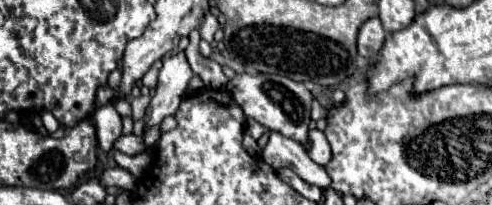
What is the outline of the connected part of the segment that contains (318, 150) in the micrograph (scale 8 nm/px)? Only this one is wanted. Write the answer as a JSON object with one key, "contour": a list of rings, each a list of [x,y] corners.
{"contour":[[[314,129],[310,131],[308,135],[308,143],[306,143],[306,153],[310,155],[312,161],[316,161],[318,165],[326,165],[332,157],[332,151],[330,151],[330,143],[328,139],[324,137],[322,131]]]}

